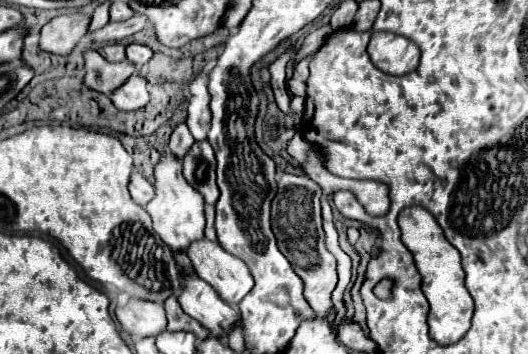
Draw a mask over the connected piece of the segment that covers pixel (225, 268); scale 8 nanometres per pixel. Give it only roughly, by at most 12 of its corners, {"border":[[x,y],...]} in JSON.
{"border":[[215,241],[191,243],[197,277],[229,305],[253,287],[249,267]]}

